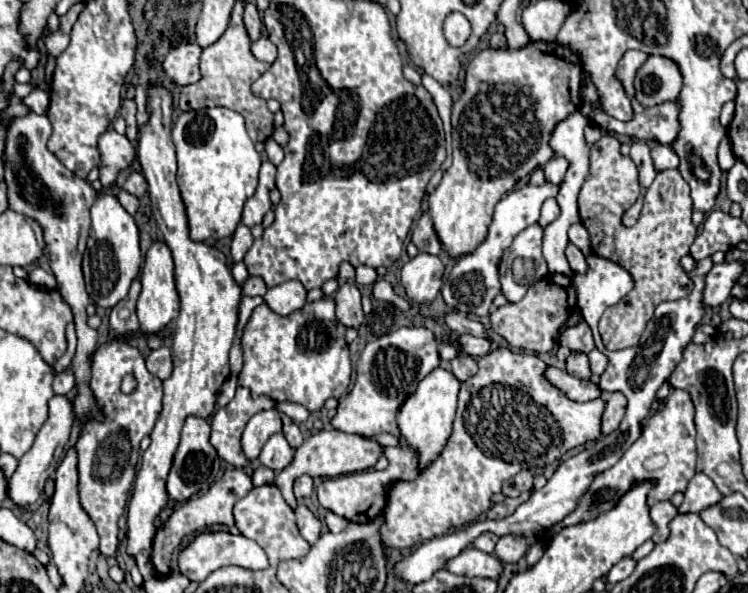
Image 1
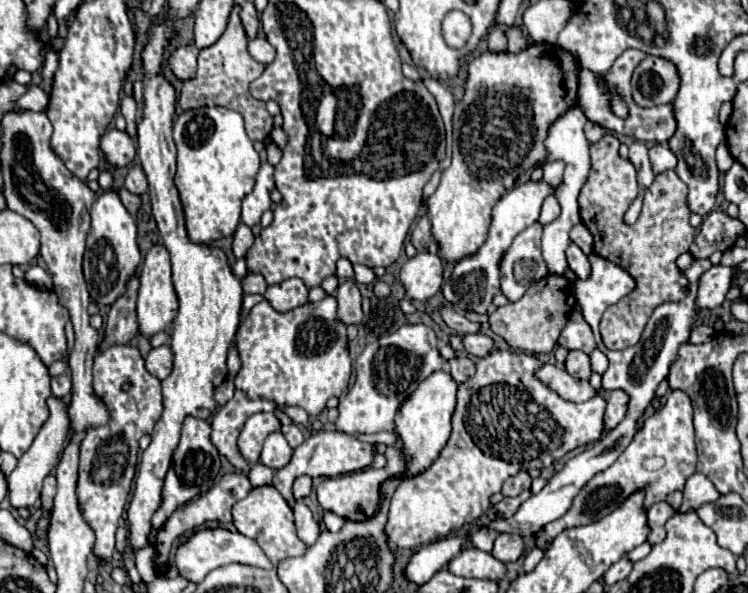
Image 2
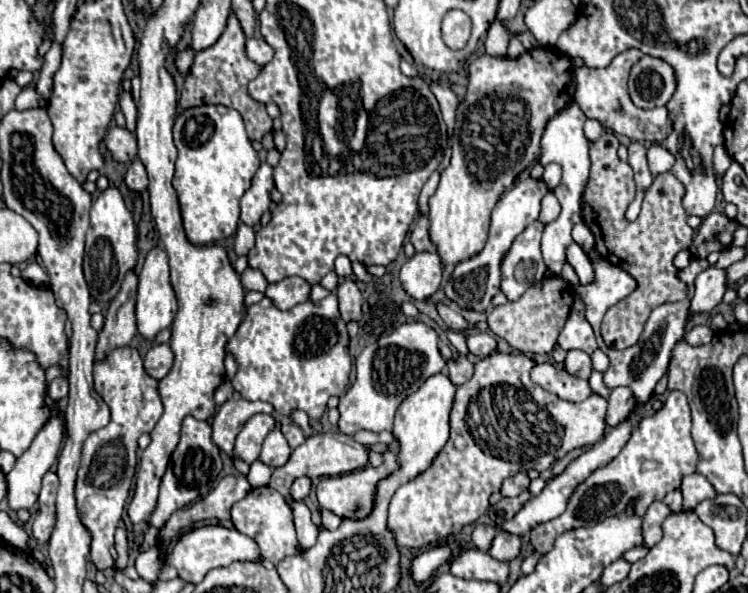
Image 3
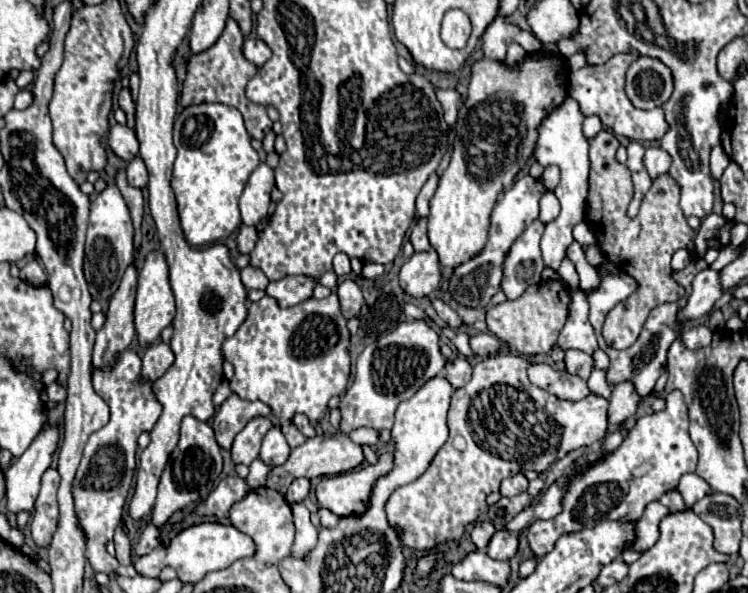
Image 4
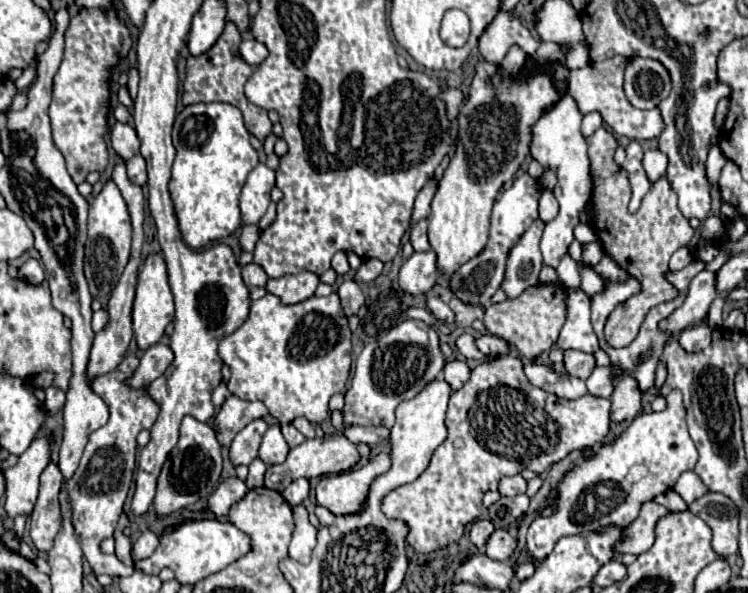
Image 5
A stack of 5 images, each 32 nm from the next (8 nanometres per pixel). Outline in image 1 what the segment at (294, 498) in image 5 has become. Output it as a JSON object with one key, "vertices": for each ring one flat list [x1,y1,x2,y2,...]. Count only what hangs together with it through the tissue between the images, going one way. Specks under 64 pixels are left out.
{"vertices":[[300,476,300,478,296,478,296,482,294,482,294,494,296,494,296,498,310,496,312,490,314,490,314,482,312,482,310,476]]}

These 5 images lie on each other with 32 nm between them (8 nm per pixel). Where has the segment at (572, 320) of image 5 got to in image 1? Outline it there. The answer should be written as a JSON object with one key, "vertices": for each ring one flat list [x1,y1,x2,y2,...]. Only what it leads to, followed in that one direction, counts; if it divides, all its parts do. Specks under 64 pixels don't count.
{"vertices":[[580,322,580,324,572,326,572,328,568,328,562,334,562,344,568,346,570,350,574,350,574,352,588,354,594,348,594,340,592,340,592,332,590,332,588,324]]}

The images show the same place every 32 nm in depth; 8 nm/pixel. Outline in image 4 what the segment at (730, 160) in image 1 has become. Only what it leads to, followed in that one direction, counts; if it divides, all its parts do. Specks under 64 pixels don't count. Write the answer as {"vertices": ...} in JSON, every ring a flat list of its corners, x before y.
{"vertices":[[722,146,712,148,712,156,710,156,710,168,712,168,712,176,714,176,716,180,722,176,722,172,724,172,724,168,726,168,728,164,730,164,730,160,728,160,728,156,726,156,724,148,722,148]]}

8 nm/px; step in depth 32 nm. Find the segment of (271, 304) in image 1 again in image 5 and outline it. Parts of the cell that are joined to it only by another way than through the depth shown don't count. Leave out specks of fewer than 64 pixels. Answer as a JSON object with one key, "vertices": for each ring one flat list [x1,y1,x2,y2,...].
{"vertices":[[300,272,300,274,268,280,266,292,278,296,280,302,288,306,288,304,298,304,314,296,314,290,318,284,320,284,318,276,312,276,312,272]]}

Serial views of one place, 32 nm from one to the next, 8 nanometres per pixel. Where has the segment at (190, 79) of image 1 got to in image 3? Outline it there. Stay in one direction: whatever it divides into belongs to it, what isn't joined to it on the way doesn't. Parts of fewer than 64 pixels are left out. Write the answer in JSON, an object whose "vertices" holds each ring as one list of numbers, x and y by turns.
{"vertices":[[186,48,186,50,182,50,182,52,176,52,174,64,176,64,176,70,178,70,182,76,188,76,188,74,190,74,192,64,194,64,194,56,196,56,196,50,194,50,194,48]]}

